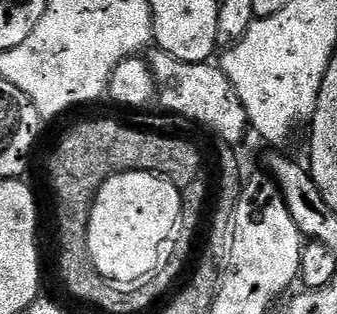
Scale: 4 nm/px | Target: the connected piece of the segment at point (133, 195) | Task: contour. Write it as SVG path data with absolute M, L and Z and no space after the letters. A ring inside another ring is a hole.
M126 172L109 178L101 186L95 196L95 203L91 205L87 231L87 255L91 265L104 281L114 282L119 286L131 286L136 282L146 281L160 267L159 247L163 243L166 245L176 235L181 214L180 189L163 177L154 176L152 172Z

